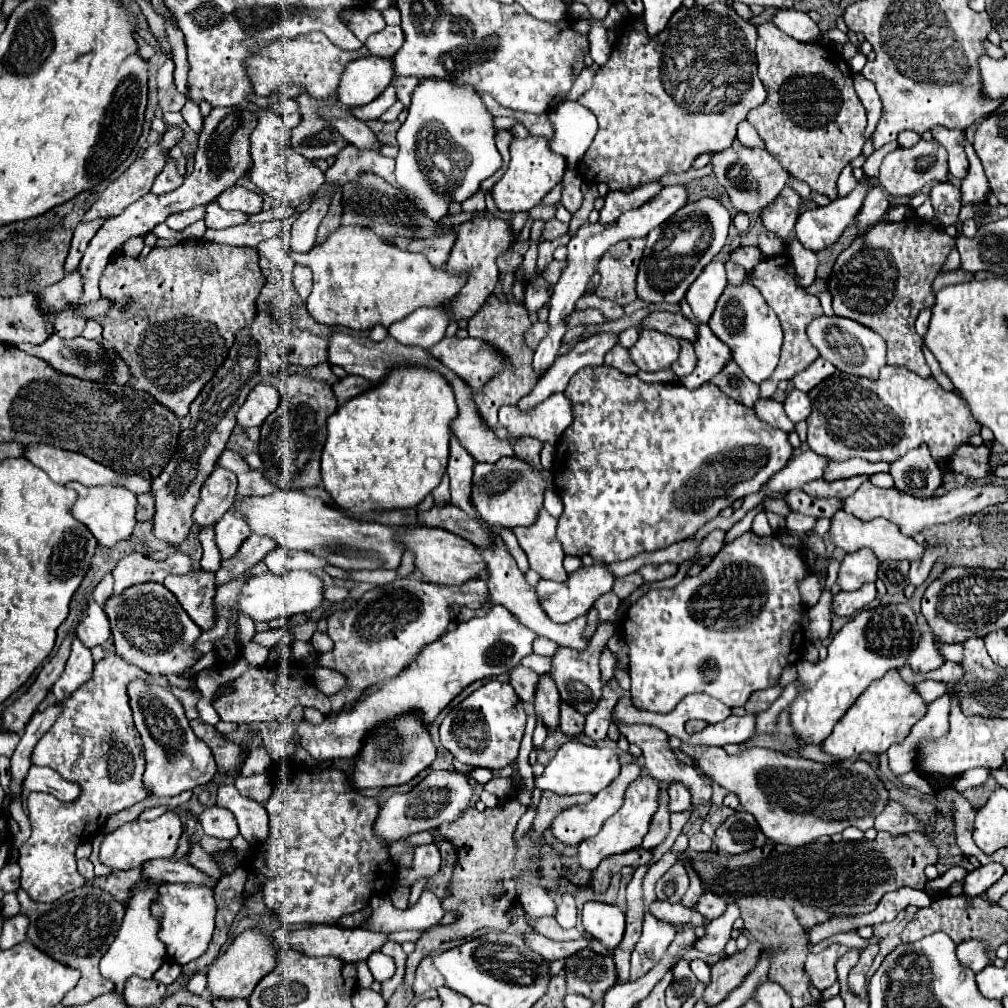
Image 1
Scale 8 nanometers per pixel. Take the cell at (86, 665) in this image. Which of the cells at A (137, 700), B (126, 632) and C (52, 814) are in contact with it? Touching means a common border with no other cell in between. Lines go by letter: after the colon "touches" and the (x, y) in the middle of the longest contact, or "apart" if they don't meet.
A: apart
B: apart
C: touches (80, 686)

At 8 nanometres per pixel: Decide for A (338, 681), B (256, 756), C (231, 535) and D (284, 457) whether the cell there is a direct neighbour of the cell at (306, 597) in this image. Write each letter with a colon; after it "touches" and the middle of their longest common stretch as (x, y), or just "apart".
A: apart
B: apart
C: apart
D: apart

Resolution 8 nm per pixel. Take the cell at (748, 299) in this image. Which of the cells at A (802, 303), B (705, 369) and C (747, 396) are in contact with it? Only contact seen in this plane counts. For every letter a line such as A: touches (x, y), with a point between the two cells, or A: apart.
A: touches (777, 318)
B: touches (721, 340)
C: touches (744, 372)

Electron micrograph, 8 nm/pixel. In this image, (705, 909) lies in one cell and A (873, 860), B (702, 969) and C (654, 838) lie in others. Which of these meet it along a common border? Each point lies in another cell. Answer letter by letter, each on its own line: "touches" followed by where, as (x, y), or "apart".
A: touches (716, 894)
B: apart
C: apart

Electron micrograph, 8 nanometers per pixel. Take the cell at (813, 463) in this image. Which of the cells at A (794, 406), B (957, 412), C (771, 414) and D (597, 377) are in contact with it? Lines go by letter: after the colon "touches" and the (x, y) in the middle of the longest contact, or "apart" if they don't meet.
A: apart
B: touches (820, 454)
C: apart
D: touches (775, 473)

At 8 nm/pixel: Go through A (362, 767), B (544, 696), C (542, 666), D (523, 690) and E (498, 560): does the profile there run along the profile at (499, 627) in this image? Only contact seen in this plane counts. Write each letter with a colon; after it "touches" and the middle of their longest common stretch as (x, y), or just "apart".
A: touches (387, 723)
B: apart
C: touches (525, 657)
D: touches (513, 668)
E: touches (518, 619)

